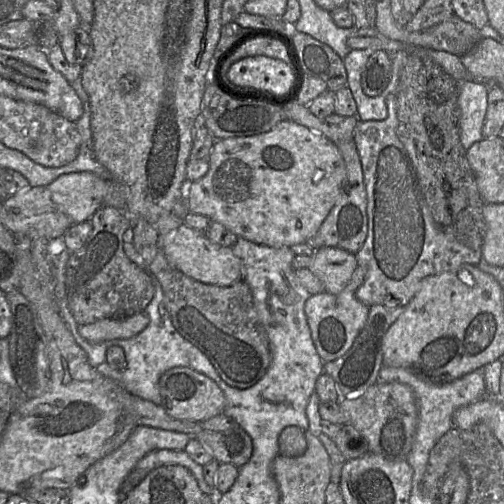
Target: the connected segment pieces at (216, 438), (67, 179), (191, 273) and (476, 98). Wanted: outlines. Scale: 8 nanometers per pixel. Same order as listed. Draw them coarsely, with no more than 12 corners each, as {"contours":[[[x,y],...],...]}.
{"contours":[[[241,427],[194,436],[219,464],[245,465],[252,439]],[[90,172],[58,177],[47,188],[73,224],[103,206],[107,180]],[[182,224],[162,251],[169,264],[209,285],[243,279],[231,247]],[[460,83],[460,141],[482,140],[488,83]]]}

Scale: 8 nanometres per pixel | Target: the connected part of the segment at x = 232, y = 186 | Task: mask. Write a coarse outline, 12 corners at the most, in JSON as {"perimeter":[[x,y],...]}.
{"perimeter":[[290,120],[216,140],[188,211],[271,248],[339,200],[337,145]]}

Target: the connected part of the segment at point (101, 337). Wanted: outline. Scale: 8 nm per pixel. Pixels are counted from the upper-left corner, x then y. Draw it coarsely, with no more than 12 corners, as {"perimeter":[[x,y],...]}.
{"perimeter":[[143,311],[79,325],[91,343],[129,339],[149,324]]}

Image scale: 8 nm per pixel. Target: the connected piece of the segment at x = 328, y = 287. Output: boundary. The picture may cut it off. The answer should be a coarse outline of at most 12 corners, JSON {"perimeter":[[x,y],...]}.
{"perimeter":[[341,248],[315,250],[308,268],[337,295],[358,267]]}

